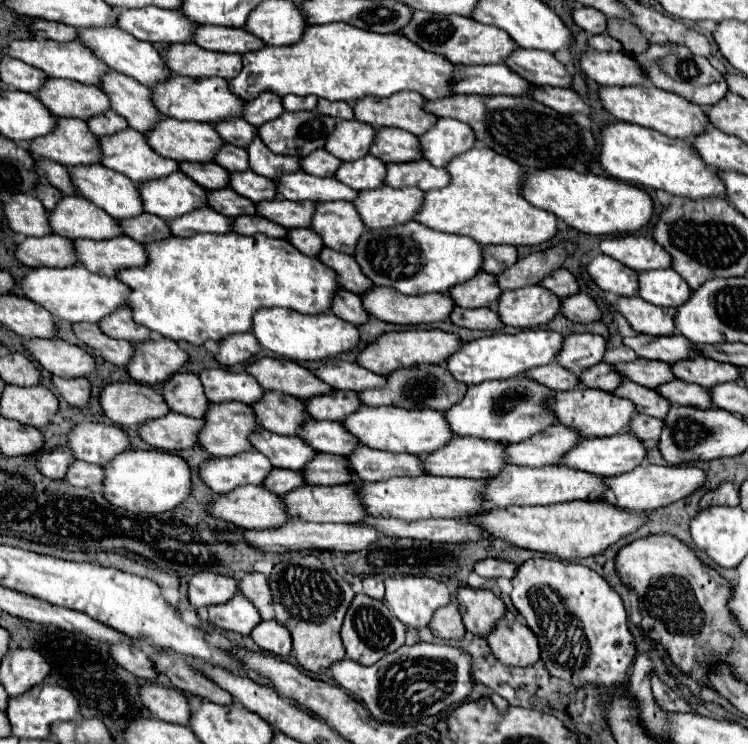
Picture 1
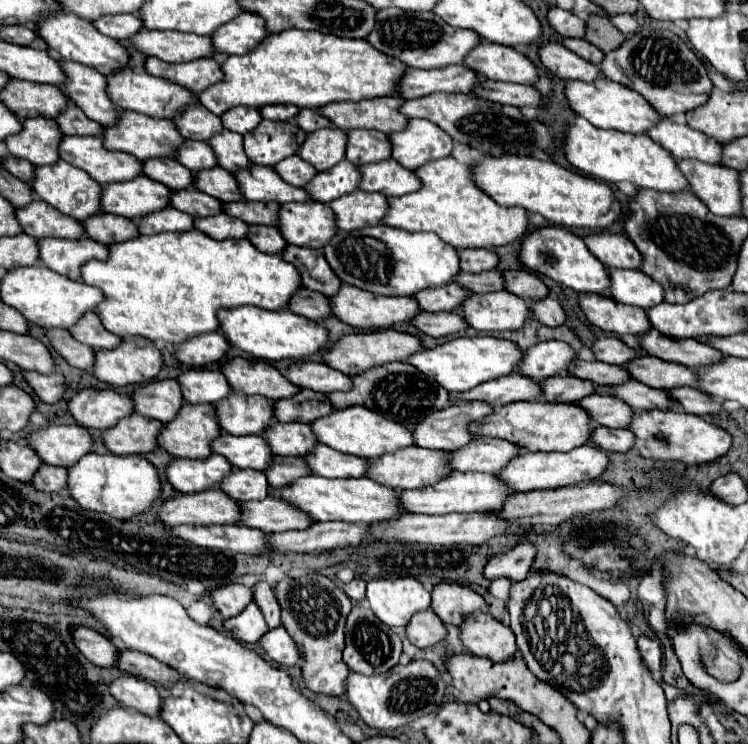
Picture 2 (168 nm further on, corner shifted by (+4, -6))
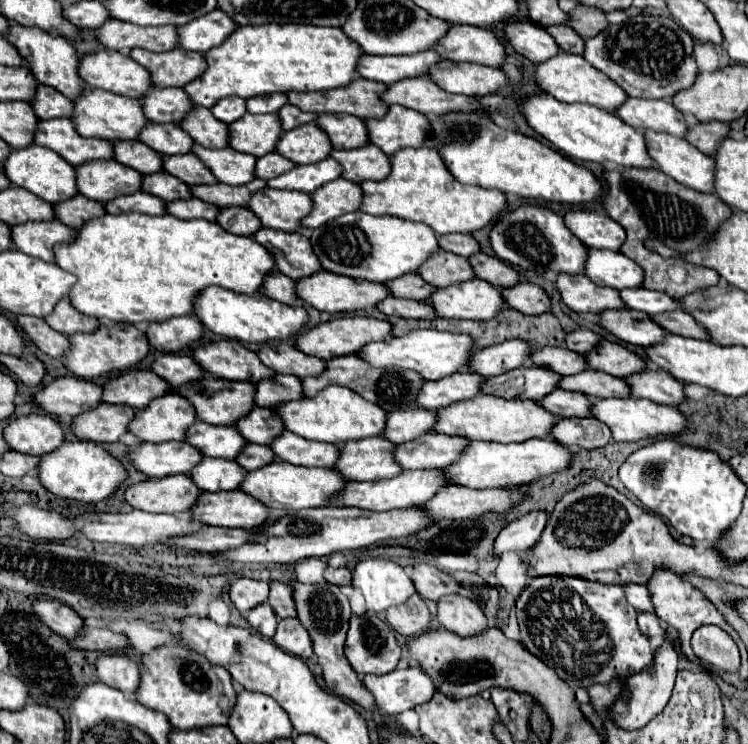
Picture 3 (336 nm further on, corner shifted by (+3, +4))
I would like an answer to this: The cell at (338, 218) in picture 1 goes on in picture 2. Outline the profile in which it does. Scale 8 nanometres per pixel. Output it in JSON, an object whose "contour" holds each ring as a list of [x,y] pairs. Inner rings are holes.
{"contour":[[[290,202],[280,206],[278,230],[286,242],[308,248],[322,248],[338,226],[334,222],[334,212],[322,202]]]}

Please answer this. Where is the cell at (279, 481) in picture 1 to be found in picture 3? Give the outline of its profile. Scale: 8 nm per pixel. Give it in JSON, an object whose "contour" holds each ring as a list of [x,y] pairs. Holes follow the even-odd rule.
{"contour":[[[203,460],[189,472],[191,480],[205,492],[235,490],[245,476],[245,470],[235,460]]]}

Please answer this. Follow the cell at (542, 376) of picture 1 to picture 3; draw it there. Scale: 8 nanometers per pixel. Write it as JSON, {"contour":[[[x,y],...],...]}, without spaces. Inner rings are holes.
{"contour":[[[455,372],[455,376],[445,376],[443,380],[425,382],[423,392],[419,392],[419,400],[415,404],[425,410],[439,410],[447,404],[469,400],[481,394],[481,382],[485,378],[473,372]]]}

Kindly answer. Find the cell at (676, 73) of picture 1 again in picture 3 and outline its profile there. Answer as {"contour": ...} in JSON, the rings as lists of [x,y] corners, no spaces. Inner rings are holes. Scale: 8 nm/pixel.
{"contour":[[[639,14],[627,18],[623,24],[611,24],[585,40],[583,58],[633,98],[671,98],[675,92],[689,88],[697,76],[693,38],[679,22],[667,16]]]}

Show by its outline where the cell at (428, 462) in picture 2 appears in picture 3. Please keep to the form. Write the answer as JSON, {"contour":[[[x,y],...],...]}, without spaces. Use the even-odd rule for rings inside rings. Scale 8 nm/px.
{"contour":[[[381,436],[367,440],[351,440],[351,444],[339,446],[339,458],[333,466],[345,480],[383,480],[393,478],[401,468],[393,460],[393,448],[389,440]]]}

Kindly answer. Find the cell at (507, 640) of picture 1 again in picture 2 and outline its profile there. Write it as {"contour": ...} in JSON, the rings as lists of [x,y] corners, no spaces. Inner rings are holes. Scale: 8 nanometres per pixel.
{"contour":[[[474,612],[470,614],[464,624],[460,626],[460,638],[466,646],[466,650],[474,656],[482,656],[482,658],[490,658],[492,662],[508,662],[508,658],[514,658],[516,652],[518,652],[518,646],[516,646],[516,638],[514,638],[514,632],[504,626],[502,622],[498,622],[496,618],[492,618],[488,612]]]}

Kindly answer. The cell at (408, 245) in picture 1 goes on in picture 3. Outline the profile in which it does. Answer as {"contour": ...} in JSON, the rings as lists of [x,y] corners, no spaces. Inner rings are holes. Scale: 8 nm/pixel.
{"contour":[[[349,212],[315,228],[309,242],[321,268],[371,282],[387,282],[403,274],[413,274],[439,248],[437,234],[427,224],[363,212]]]}

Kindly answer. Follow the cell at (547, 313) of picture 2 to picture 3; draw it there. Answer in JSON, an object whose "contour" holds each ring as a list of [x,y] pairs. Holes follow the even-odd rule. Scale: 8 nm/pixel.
{"contour":[[[519,282],[501,290],[503,302],[521,314],[543,314],[551,308],[549,296],[531,282]]]}

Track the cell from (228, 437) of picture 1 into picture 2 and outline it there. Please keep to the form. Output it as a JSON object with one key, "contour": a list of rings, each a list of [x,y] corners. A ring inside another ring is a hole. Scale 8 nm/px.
{"contour":[[[184,404],[176,420],[168,422],[158,442],[172,456],[208,458],[210,442],[222,434],[218,414],[212,404]]]}

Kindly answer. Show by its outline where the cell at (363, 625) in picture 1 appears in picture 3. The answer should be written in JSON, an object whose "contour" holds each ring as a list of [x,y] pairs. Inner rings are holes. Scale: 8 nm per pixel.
{"contour":[[[365,614],[351,618],[351,628],[345,642],[345,656],[357,674],[387,674],[397,668],[401,648],[395,642],[395,632],[381,618],[377,618],[375,614]]]}

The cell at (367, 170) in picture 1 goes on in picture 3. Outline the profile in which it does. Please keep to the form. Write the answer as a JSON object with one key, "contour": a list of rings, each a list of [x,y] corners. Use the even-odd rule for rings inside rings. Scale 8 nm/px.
{"contour":[[[325,158],[311,166],[295,166],[287,174],[267,180],[267,186],[281,190],[299,190],[305,194],[315,192],[319,186],[341,176],[341,168],[333,158]]]}

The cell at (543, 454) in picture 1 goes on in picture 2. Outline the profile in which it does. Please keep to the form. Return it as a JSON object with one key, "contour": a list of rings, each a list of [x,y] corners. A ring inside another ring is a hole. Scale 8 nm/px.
{"contour":[[[478,438],[464,448],[452,452],[452,470],[458,472],[486,472],[500,474],[510,460],[522,454],[522,448],[514,446],[514,442],[506,442],[500,438]]]}

